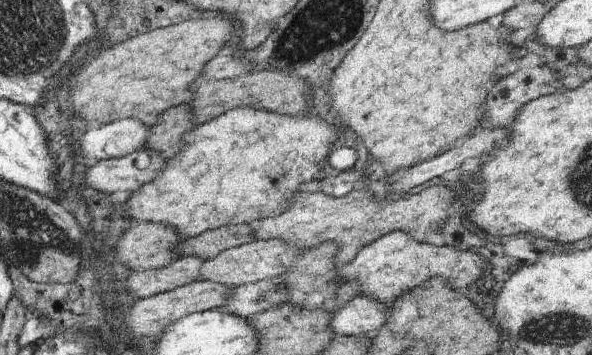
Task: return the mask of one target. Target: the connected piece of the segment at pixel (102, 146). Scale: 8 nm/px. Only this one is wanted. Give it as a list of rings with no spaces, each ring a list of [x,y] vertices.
[[[128,116],[89,127],[81,140],[81,148],[91,162],[114,159],[143,147],[151,134],[151,125]]]

